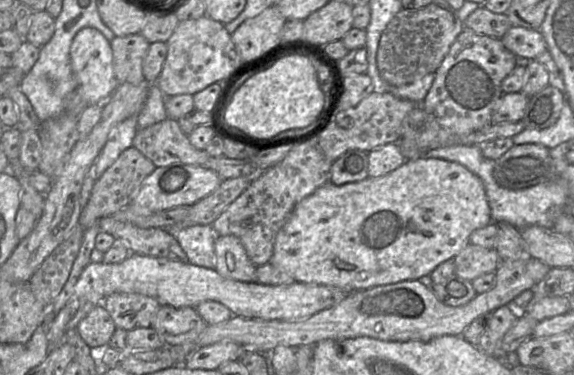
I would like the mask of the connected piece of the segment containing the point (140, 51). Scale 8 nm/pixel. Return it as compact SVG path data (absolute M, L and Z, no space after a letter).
M141 33L115 36L111 41L113 68L119 84L139 85L145 82L142 66L150 44Z

